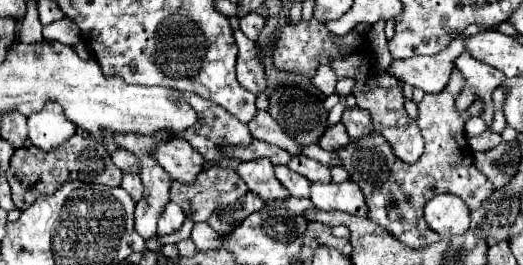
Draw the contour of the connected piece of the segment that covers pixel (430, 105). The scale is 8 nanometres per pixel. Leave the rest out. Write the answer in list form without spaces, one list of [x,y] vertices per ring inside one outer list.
[[[455,68],[445,90],[437,94],[425,94],[419,102],[417,126],[421,130],[421,136],[425,138],[425,152],[421,154],[419,162],[407,164],[399,160],[393,154],[391,144],[385,140],[385,136],[375,130],[367,136],[351,138],[347,146],[335,150],[341,166],[349,172],[349,180],[363,190],[367,202],[367,218],[379,222],[379,226],[383,226],[407,246],[429,246],[431,242],[439,240],[439,234],[429,230],[423,220],[423,206],[435,194],[451,192],[463,198],[470,210],[479,208],[483,198],[491,196],[493,186],[483,174],[479,174],[479,170],[475,170],[475,164],[471,160],[471,148],[463,132],[465,120],[481,114],[481,104],[475,102],[465,112],[459,112],[455,108],[455,96],[459,94],[461,86],[463,76]]]

